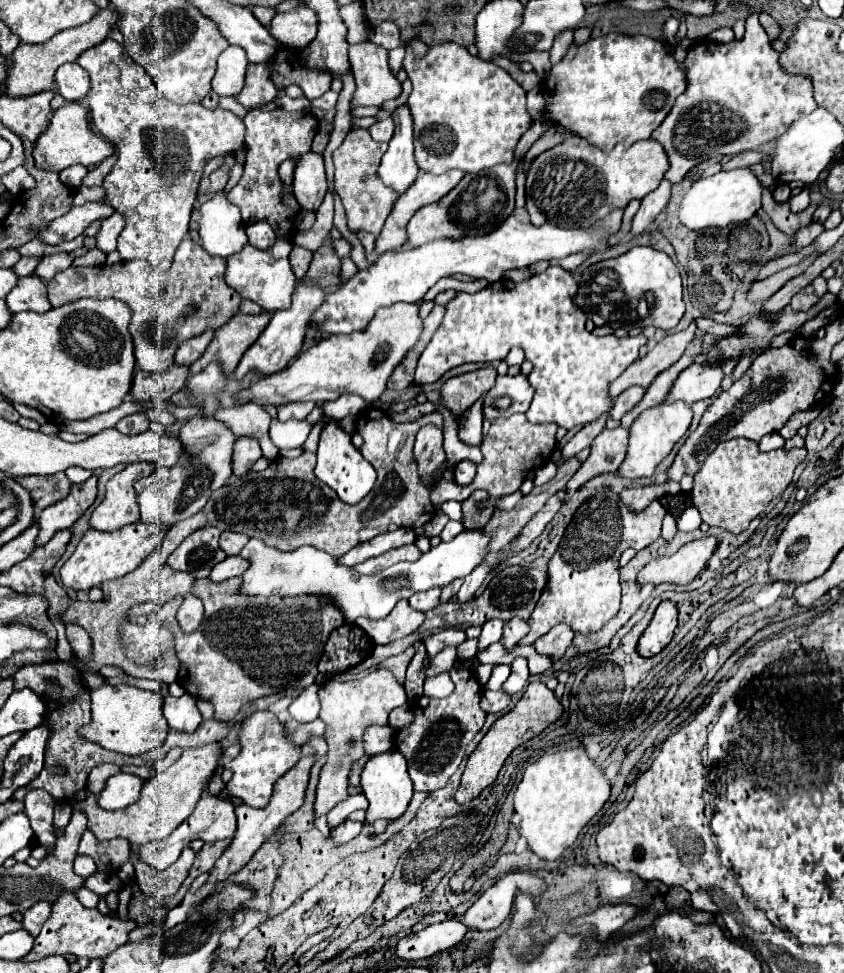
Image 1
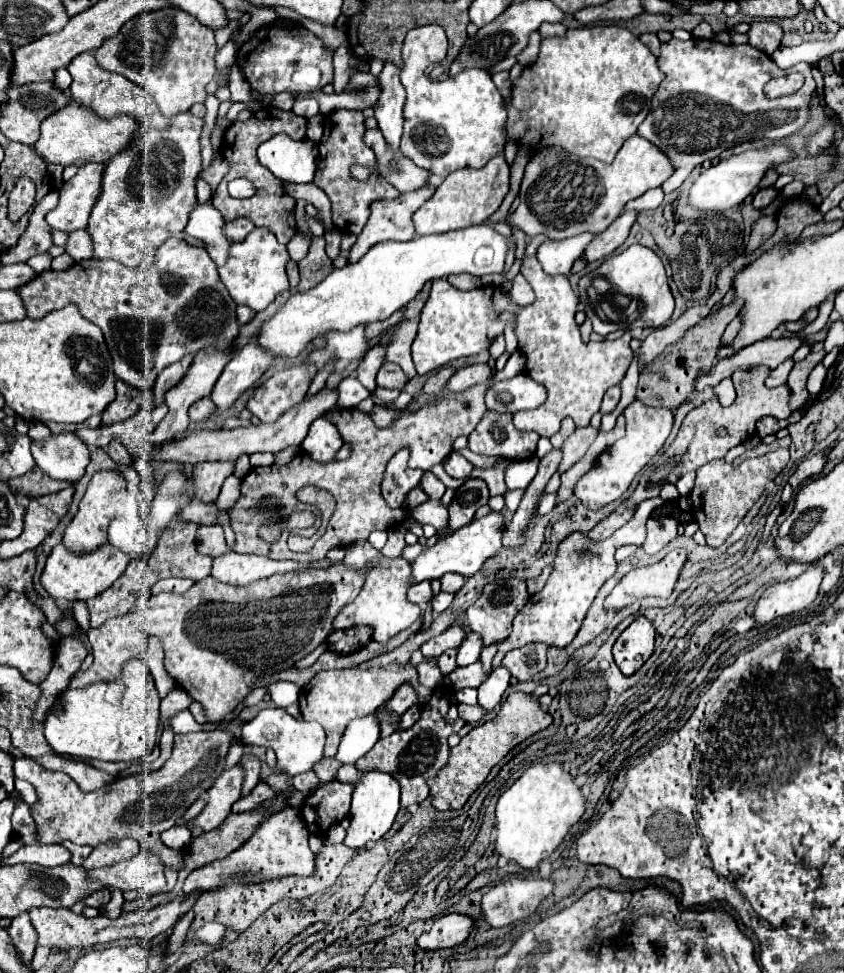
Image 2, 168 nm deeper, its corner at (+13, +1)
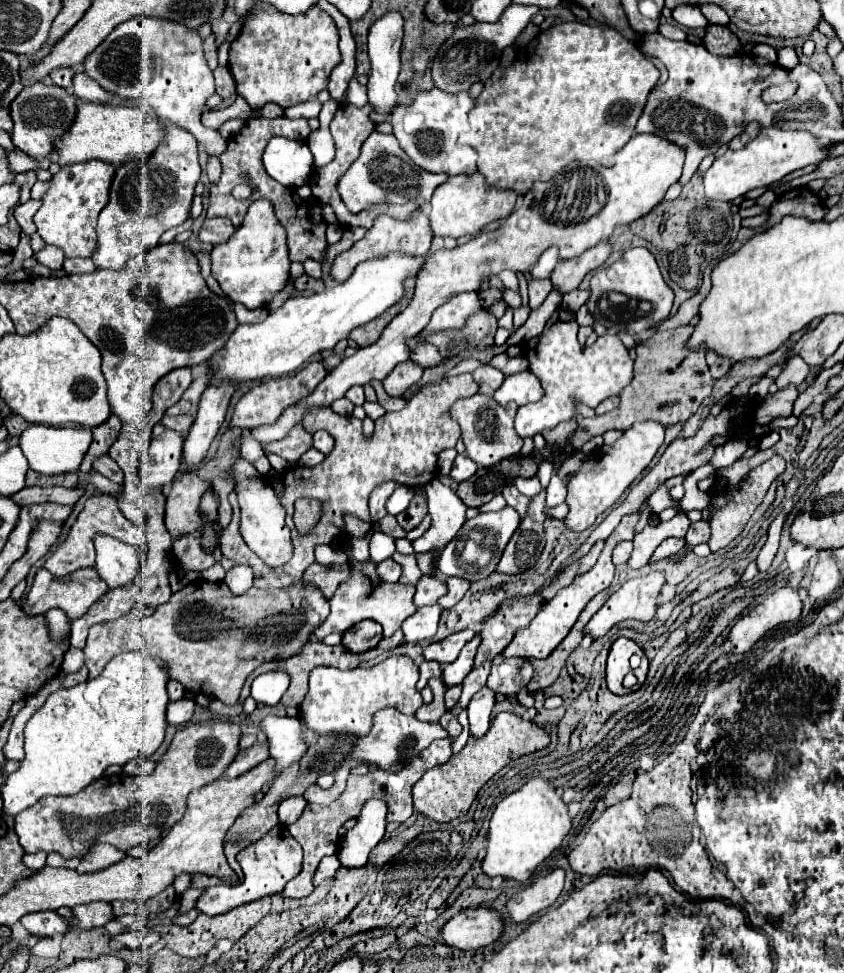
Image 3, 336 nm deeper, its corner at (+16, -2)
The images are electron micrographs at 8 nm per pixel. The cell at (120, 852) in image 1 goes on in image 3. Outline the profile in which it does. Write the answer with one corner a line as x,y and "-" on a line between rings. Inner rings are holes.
48,854
48,858
46,858
46,864
48,866
54,866
54,868
76,868
76,864
78,864
80,860
78,858
74,858
74,860
64,860
62,856
56,856
56,854

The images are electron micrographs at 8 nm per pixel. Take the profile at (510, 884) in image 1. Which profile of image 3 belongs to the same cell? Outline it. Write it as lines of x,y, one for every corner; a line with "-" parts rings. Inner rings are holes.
556,868
548,876
536,878
514,898
510,898
506,910
514,922
524,922
530,916
552,906
558,900
562,886
564,886
564,870

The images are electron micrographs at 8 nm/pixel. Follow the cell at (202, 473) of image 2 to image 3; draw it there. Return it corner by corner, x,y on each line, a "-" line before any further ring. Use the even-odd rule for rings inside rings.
194,472
182,474
172,482
166,492
166,516
164,524
172,540
196,532
202,526
198,504
202,494
208,490
208,482
202,482

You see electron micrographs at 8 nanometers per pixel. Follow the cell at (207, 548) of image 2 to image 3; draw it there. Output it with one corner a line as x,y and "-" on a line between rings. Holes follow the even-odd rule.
200,532
182,536
172,544
172,554
182,570
206,570
216,564
214,554
204,552
200,546

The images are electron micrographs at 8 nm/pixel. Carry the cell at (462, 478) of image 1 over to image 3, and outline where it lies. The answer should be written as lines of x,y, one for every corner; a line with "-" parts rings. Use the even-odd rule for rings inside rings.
456,456
454,464
452,464
452,470
450,470
450,478
454,478
456,482
464,482
468,480
474,472
478,470
478,466
468,458
468,456

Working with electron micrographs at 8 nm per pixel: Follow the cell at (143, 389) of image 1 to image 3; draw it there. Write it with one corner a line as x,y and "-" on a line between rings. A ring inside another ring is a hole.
110,416
104,424
100,424
100,428
94,428
94,430
92,430
94,440
92,440
92,444
90,444
90,448
88,448
88,452
86,452
84,460
82,460
82,464
80,464
80,468
78,468
80,474
88,474
88,472
92,470
92,462
94,462
96,458
108,454
110,446
116,442
116,438
118,438
118,434
120,434
120,432
118,432
120,428
122,428
120,420
116,420
116,416

